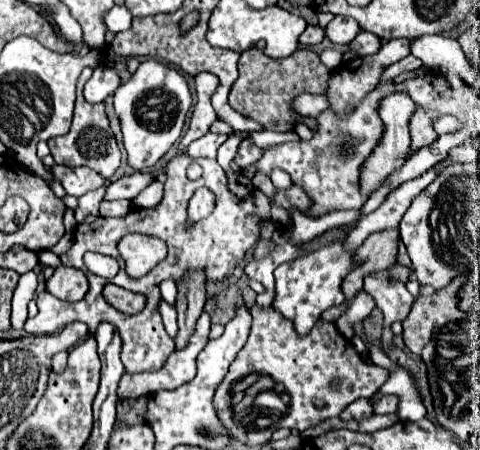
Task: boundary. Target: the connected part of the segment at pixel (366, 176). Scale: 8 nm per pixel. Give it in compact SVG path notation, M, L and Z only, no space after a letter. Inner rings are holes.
M391 92L389 96L385 96L379 104L377 114L381 116L381 122L385 124L385 132L381 142L377 144L375 152L371 152L371 156L363 162L361 166L361 176L359 176L359 192L363 196L373 196L373 192L377 192L377 188L381 188L387 178L399 170L411 156L411 134L409 134L409 116L413 116L413 100L409 100L407 92Z

